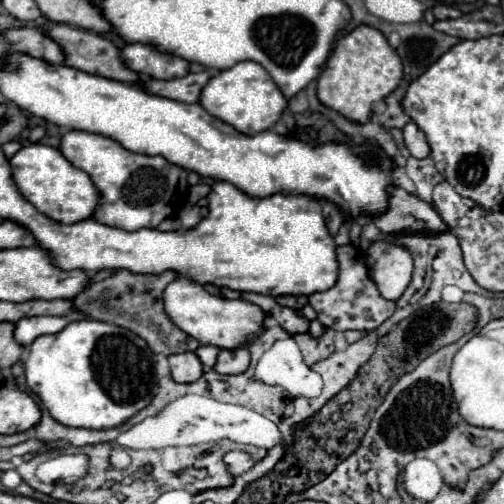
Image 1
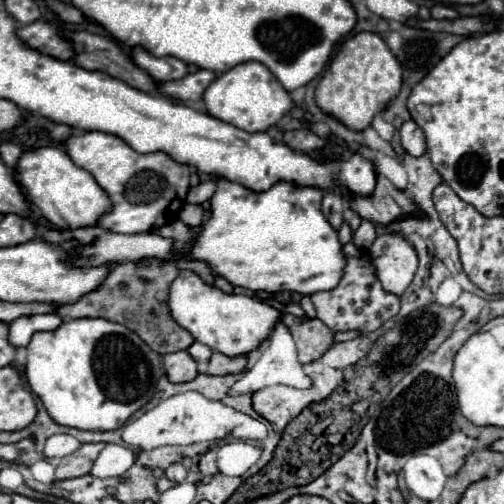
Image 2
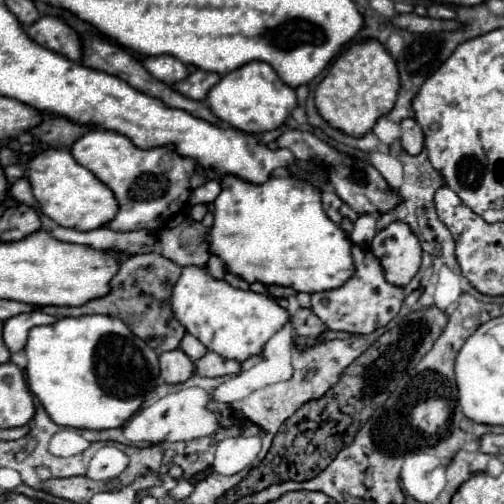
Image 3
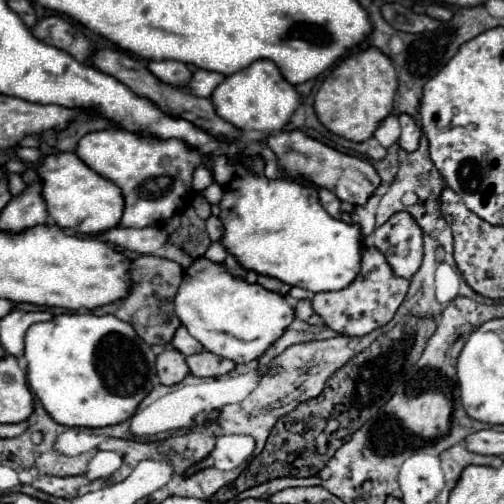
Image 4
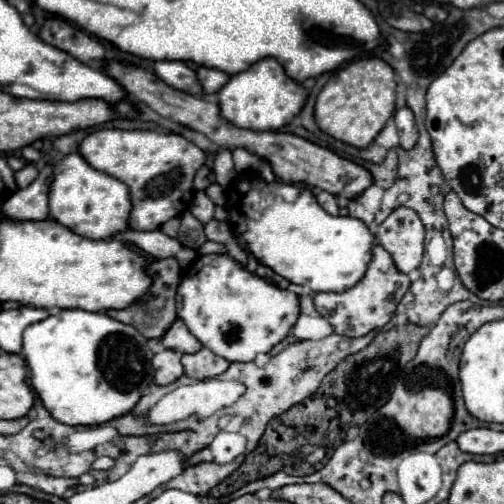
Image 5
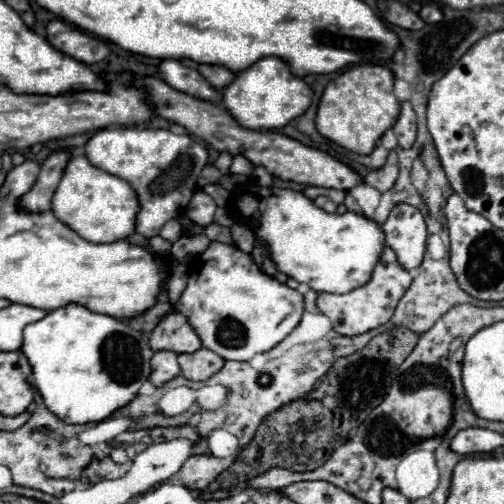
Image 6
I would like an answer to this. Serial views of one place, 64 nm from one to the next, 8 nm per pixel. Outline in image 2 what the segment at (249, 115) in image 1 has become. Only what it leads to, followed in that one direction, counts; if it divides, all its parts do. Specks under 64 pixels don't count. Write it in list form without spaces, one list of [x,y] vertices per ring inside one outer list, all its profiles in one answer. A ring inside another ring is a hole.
[[[244,62],[220,74],[206,88],[204,104],[210,116],[246,132],[266,132],[268,128],[276,126],[280,118],[294,106],[290,92],[286,92],[276,76],[272,76],[272,72],[260,62]]]

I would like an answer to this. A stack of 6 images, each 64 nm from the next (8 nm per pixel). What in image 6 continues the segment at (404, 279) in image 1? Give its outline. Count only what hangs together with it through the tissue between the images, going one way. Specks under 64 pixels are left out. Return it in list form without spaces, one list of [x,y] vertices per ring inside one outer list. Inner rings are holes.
[[[396,204],[382,224],[386,234],[386,244],[396,252],[398,262],[412,270],[420,266],[426,252],[426,222],[418,208],[410,204]]]

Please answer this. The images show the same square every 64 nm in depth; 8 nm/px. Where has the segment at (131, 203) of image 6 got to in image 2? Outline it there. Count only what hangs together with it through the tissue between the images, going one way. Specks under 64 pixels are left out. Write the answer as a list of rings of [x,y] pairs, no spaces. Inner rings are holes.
[[[46,146],[38,150],[24,152],[18,166],[18,182],[28,190],[32,202],[42,210],[42,214],[60,228],[84,228],[98,224],[104,212],[112,210],[110,196],[98,186],[94,176],[76,166],[64,148]]]

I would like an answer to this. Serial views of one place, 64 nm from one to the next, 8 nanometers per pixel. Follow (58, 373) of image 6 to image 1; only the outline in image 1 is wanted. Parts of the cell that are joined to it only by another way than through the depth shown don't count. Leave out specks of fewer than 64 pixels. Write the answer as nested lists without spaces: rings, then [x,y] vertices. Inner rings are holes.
[[[74,320],[58,334],[38,336],[30,344],[30,354],[24,366],[28,388],[40,398],[56,422],[72,428],[108,430],[122,426],[154,398],[154,352],[134,332],[100,320]]]

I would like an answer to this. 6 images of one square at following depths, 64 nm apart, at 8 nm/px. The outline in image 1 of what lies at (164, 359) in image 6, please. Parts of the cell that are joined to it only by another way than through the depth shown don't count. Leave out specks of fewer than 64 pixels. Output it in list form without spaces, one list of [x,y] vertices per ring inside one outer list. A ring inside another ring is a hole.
[[[182,352],[182,354],[172,354],[168,356],[170,362],[170,372],[174,382],[196,382],[202,376],[202,362],[194,352]]]

